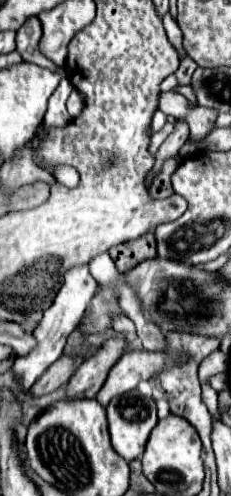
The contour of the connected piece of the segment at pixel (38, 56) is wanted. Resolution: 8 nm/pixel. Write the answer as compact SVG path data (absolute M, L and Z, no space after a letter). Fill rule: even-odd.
M30 17L18 31L16 31L16 51L22 55L24 61L40 65L40 67L48 67L48 69L56 69L56 65L46 59L40 51L38 51L38 41L40 41L42 29L40 29L40 21L36 17Z

